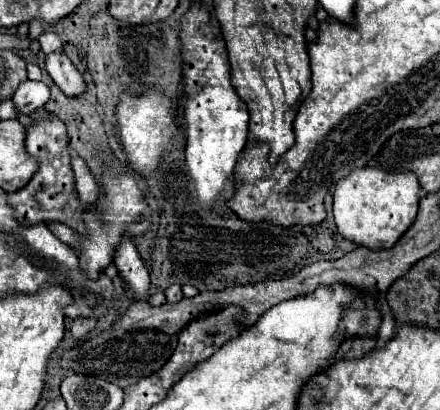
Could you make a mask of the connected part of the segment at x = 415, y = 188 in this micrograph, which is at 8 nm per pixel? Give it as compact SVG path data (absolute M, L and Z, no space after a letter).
M377 167L355 169L333 191L333 215L339 233L369 249L387 249L413 225L419 207L419 179L415 173L385 173Z

